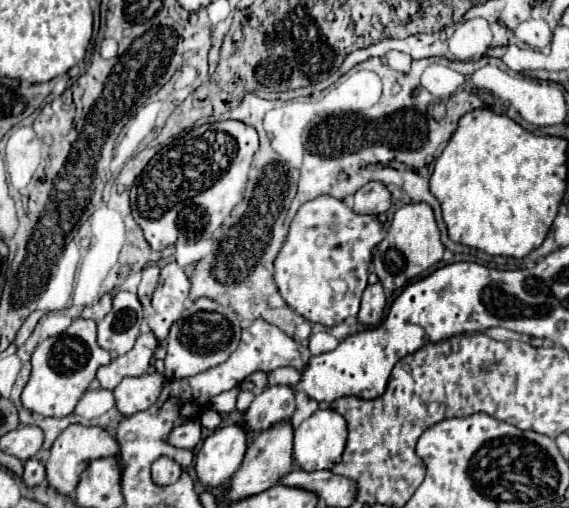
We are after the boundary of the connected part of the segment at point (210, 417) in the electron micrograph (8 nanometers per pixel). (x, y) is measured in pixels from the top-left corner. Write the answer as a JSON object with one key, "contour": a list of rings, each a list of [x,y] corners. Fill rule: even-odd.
{"contour":[[[208,409],[202,417],[200,417],[200,423],[202,423],[202,427],[206,427],[206,429],[210,429],[210,431],[214,431],[214,429],[218,429],[218,425],[220,425],[220,413],[216,413],[214,409]]]}

